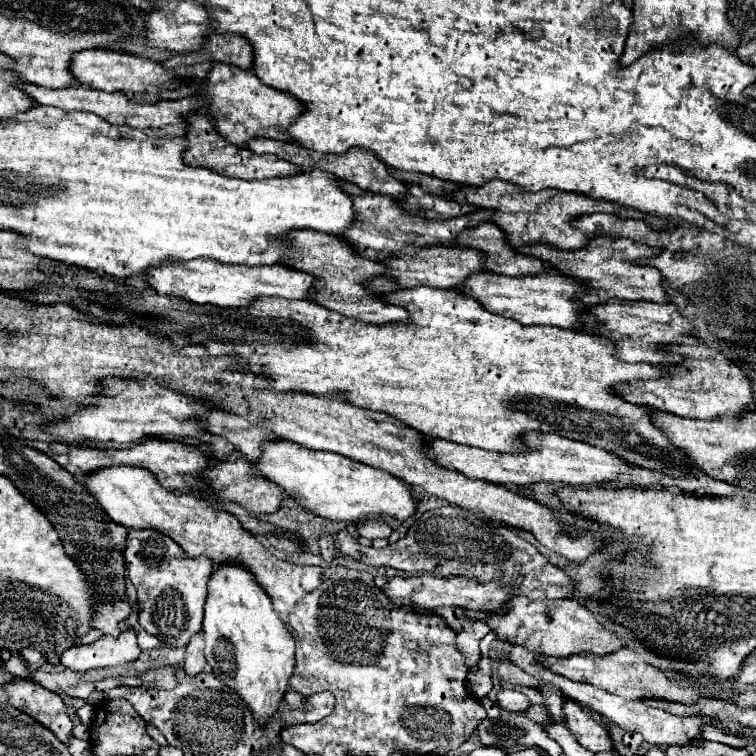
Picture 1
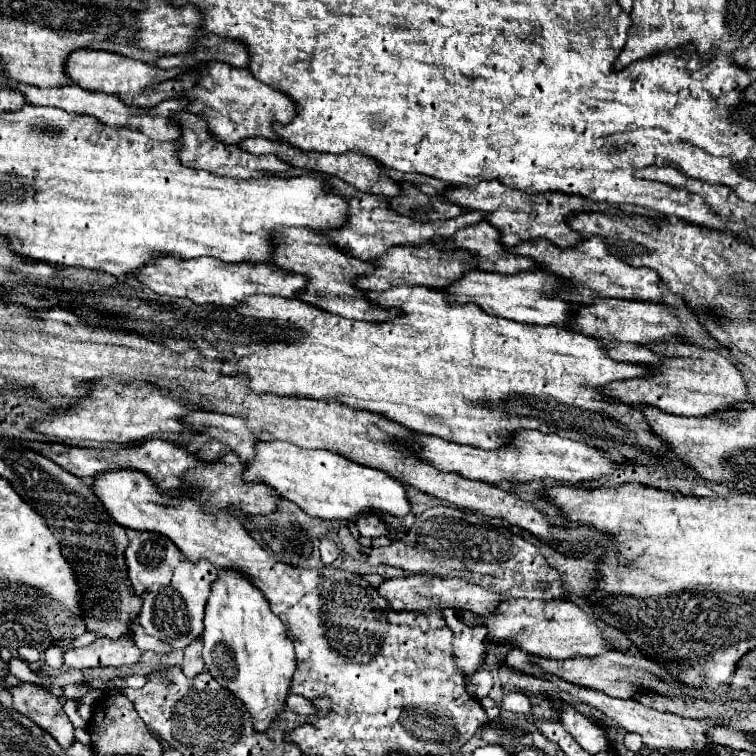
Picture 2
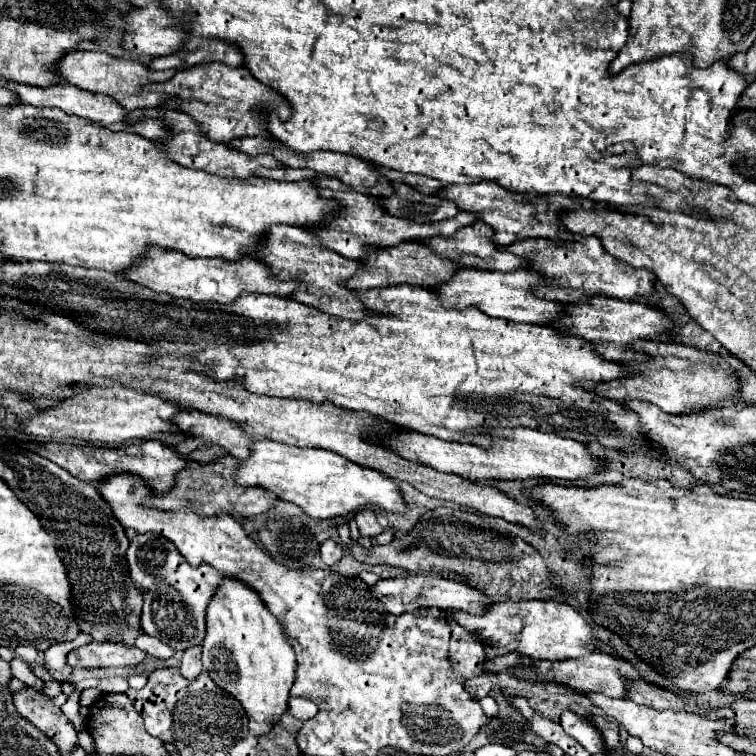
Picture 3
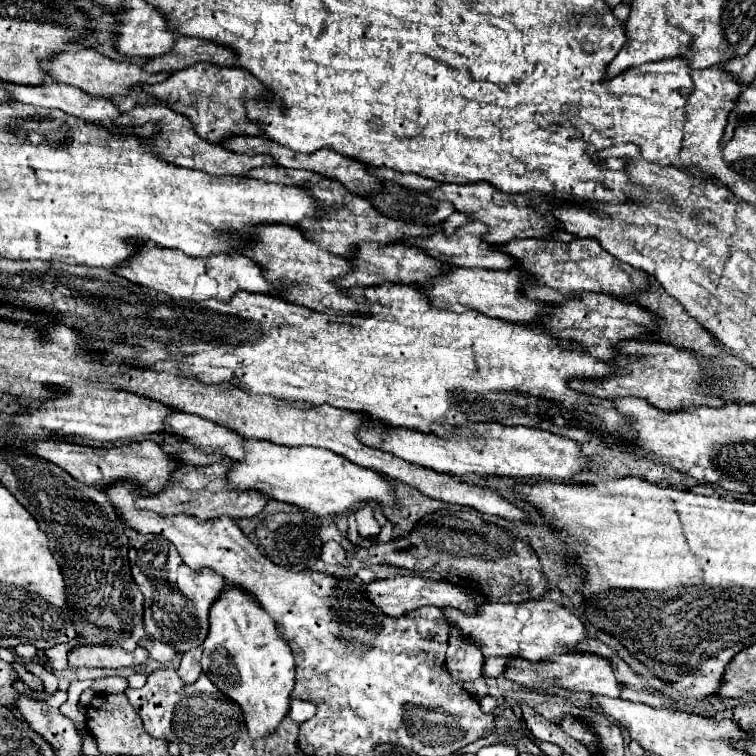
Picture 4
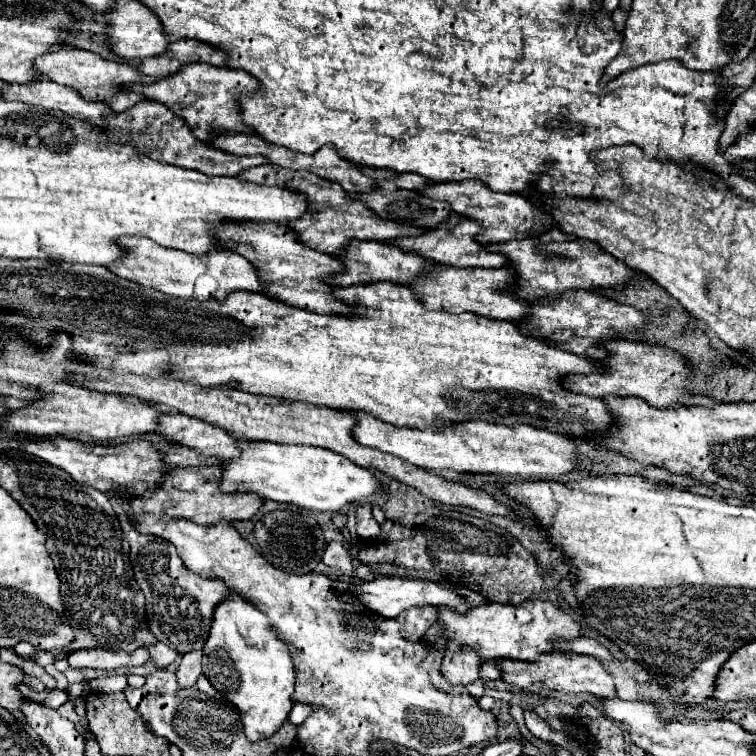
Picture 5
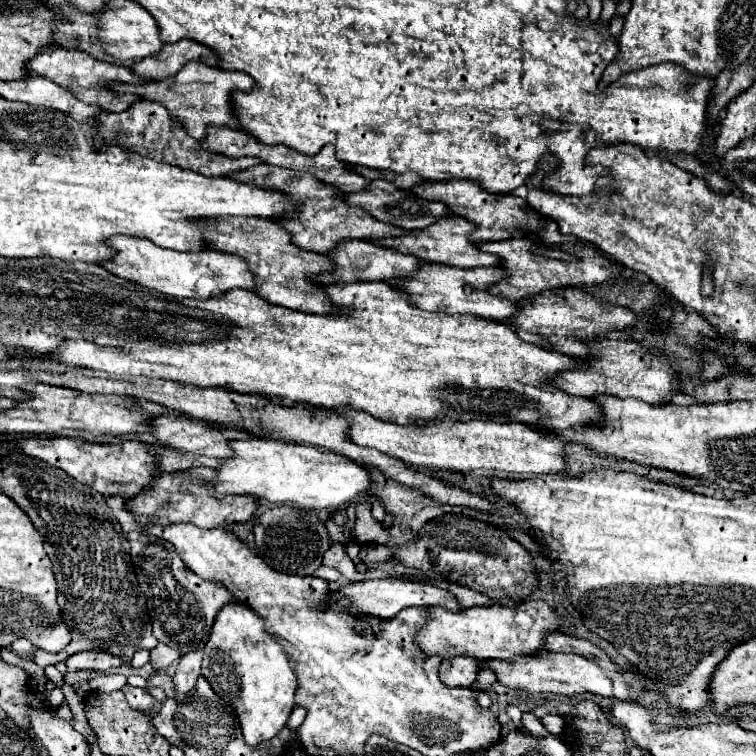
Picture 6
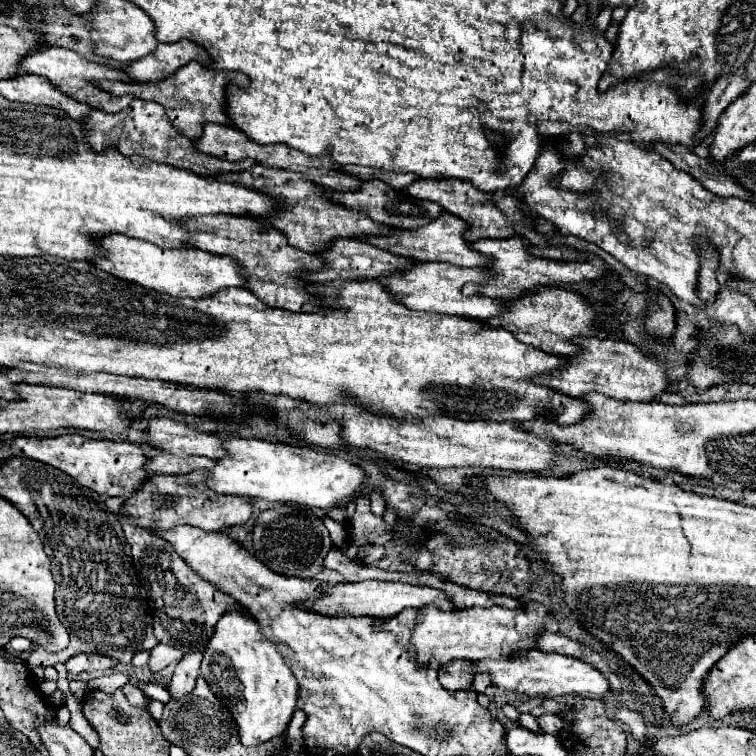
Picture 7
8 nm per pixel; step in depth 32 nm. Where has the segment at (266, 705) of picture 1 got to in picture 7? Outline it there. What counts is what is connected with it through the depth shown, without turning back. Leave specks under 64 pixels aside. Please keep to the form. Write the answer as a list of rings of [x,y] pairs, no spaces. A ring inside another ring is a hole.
[[[232,610],[218,620],[202,658],[202,678],[228,704],[244,746],[256,746],[286,732],[296,710],[298,682],[276,646],[262,636],[258,622],[248,612]]]

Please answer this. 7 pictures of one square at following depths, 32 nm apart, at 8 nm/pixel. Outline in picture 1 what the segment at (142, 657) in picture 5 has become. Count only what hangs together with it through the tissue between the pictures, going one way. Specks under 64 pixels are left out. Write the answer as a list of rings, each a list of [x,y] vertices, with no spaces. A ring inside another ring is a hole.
[[[130,628],[122,632],[118,638],[102,636],[92,644],[68,648],[62,654],[62,666],[78,672],[104,666],[120,666],[126,662],[136,662],[140,652],[142,650],[136,644],[136,632]]]

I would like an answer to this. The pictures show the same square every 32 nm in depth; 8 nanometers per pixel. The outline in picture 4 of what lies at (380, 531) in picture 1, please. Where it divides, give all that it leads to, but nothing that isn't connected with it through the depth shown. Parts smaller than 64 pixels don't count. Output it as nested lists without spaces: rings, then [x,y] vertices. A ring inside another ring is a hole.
[[[370,506],[356,510],[356,522],[358,522],[358,534],[362,538],[376,538],[380,534],[380,524],[376,522]]]

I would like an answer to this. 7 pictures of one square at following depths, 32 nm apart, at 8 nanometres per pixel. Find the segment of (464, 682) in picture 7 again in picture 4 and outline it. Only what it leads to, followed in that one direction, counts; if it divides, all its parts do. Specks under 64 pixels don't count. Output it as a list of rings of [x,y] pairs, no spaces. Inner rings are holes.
[[[452,634],[454,638],[448,640],[448,652],[446,652],[446,668],[454,682],[470,682],[476,680],[482,674],[484,656],[478,652],[476,644],[458,640],[458,634]]]

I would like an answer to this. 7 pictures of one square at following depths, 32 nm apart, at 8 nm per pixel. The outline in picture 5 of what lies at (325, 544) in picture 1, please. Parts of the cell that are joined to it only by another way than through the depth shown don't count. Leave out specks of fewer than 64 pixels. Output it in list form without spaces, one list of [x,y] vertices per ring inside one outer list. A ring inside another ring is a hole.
[[[330,542],[330,544],[328,544],[328,548],[326,548],[324,556],[322,556],[322,562],[324,562],[326,566],[338,568],[344,576],[348,576],[348,578],[352,578],[352,580],[358,578],[354,566],[352,566],[352,558],[350,558],[348,550],[346,550],[340,542]]]

